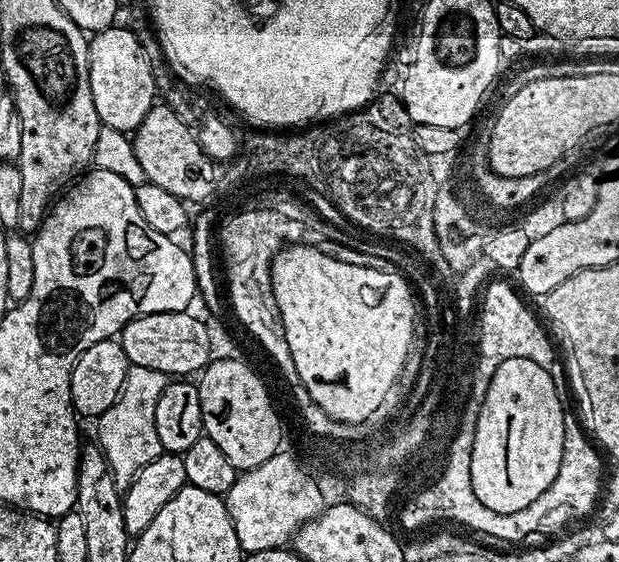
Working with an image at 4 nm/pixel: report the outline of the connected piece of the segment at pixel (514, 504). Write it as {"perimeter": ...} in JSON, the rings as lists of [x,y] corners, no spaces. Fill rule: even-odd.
{"perimeter":[[[508,359],[494,366],[486,381],[486,394],[481,394],[479,417],[476,419],[475,438],[471,449],[470,482],[472,491],[484,507],[493,512],[515,513],[524,511],[556,479],[560,455],[564,450],[564,401],[557,397],[556,387],[549,371],[536,366],[530,359]]]}

